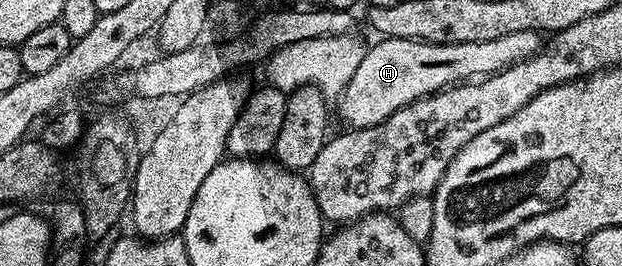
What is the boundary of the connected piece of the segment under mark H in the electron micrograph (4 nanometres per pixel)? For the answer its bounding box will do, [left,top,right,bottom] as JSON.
[340,30,543,130]

